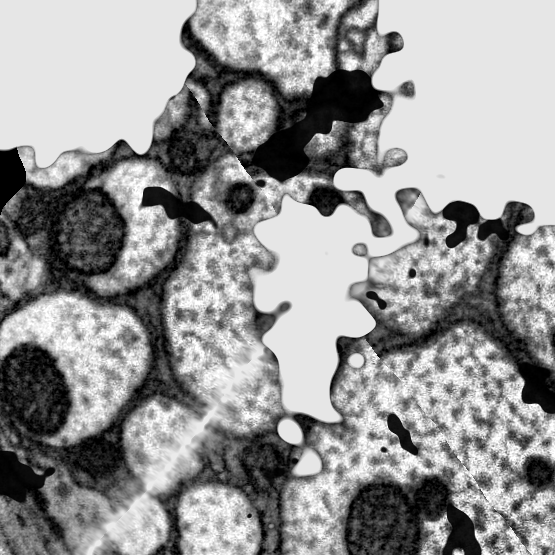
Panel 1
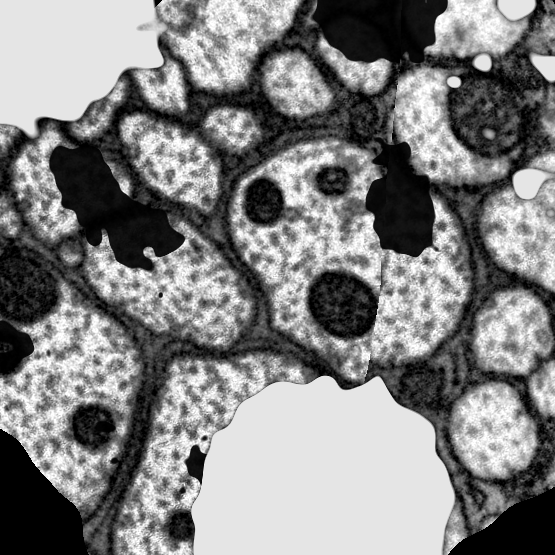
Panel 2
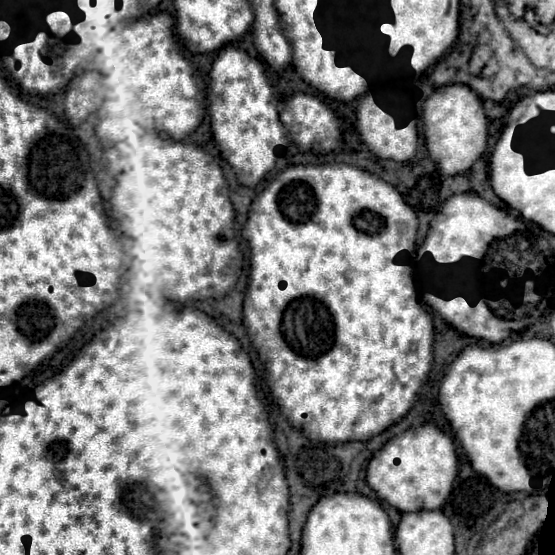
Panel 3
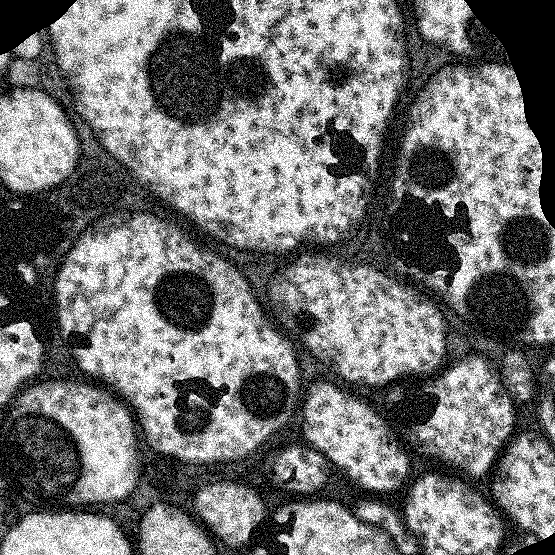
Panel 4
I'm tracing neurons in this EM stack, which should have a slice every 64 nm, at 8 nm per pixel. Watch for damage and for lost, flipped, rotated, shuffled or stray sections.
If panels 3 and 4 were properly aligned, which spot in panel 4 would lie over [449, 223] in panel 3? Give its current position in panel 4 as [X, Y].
[125, 465]

